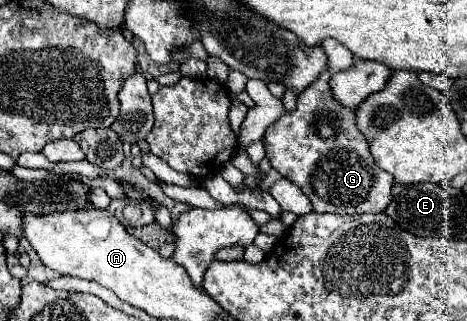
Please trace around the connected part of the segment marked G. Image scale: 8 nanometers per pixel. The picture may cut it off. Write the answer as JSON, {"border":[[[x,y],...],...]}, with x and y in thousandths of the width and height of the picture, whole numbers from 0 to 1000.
{"border":[[[707,115],[690,128],[690,146],[702,171],[702,221],[694,221],[672,265],[642,290],[638,327],[625,352],[600,364],[574,396],[565,421],[570,483],[604,551],[630,564],[647,589],[647,601],[664,620],[672,664],[814,664],[835,639],[844,558],[835,539],[801,514],[784,433],[758,389],[758,346],[732,340],[732,327],[707,302],[702,271],[711,227],[745,215],[758,196],[758,171]]]}

